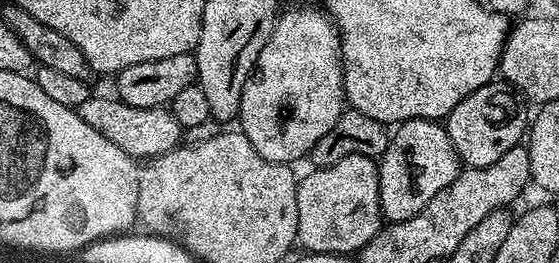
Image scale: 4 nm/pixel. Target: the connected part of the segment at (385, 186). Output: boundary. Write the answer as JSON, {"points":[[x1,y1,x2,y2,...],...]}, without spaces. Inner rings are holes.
{"points":[[404,120,390,133,378,166,383,218,393,224,416,216,461,171,459,155,453,142,449,142,446,127,434,120]]}

